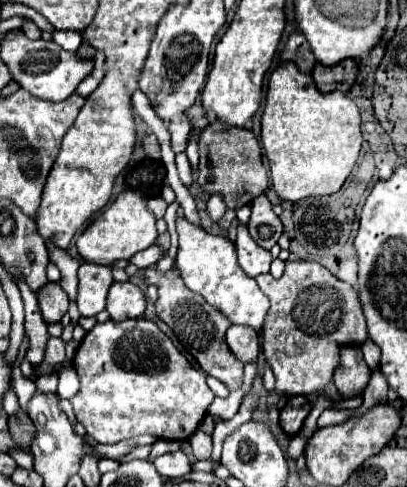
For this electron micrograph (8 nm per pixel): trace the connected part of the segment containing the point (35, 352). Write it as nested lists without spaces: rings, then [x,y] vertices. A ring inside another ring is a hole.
[[[21,278],[17,282],[19,282],[23,302],[25,302],[25,334],[29,338],[29,350],[26,352],[26,358],[33,362],[33,366],[37,366],[45,360],[45,344],[49,340],[47,322],[43,320],[43,316],[39,312],[35,292]]]

